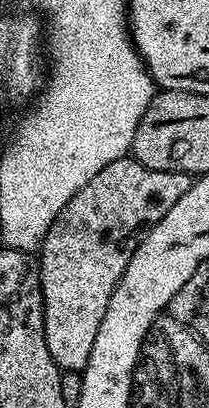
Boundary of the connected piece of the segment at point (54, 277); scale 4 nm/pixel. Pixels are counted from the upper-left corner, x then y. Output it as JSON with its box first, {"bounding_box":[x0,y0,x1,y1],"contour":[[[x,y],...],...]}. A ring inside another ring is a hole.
{"bounding_box":[37,156,191,372],"contour":[[[127,156],[112,160],[112,164],[100,168],[100,172],[96,172],[96,176],[92,176],[92,180],[88,180],[88,184],[84,184],[84,188],[80,188],[80,192],[76,192],[76,196],[72,196],[72,200],[68,200],[68,204],[64,204],[64,208],[56,216],[52,228],[48,228],[46,238],[40,247],[40,257],[37,259],[40,280],[42,281],[42,303],[44,304],[44,340],[48,340],[48,352],[52,352],[52,360],[59,370],[81,372],[86,369],[88,356],[92,356],[92,344],[96,344],[96,332],[100,332],[100,320],[104,320],[104,312],[108,312],[108,304],[112,300],[114,287],[121,280],[128,260],[134,255],[134,250],[138,247],[143,233],[157,224],[168,212],[168,208],[172,208],[172,204],[176,204],[176,200],[180,200],[180,196],[184,196],[184,192],[188,192],[191,181],[191,175],[153,170],[137,162],[133,156]]]}

